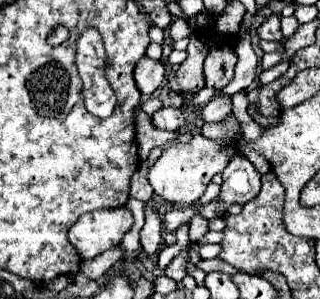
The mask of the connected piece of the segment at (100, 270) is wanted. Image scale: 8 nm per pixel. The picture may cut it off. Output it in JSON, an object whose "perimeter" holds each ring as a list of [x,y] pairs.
{"perimeter":[[[118,244],[118,246],[114,246],[114,248],[106,250],[106,252],[98,254],[98,258],[82,262],[82,266],[80,266],[78,272],[84,274],[90,280],[98,280],[114,264],[114,260],[120,260],[122,256],[124,256],[124,248]]]}

